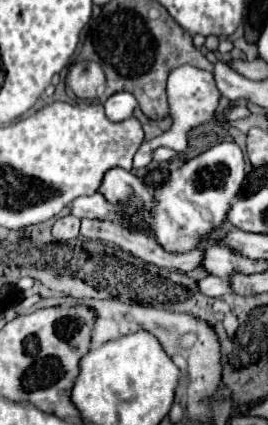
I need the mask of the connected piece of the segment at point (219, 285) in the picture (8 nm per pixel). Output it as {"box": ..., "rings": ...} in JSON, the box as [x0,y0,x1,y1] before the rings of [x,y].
{"box":[197,276,231,298],"rings":[[[205,276],[205,278],[197,280],[197,290],[199,290],[201,294],[213,296],[213,298],[231,292],[231,288],[229,288],[229,280],[225,280],[225,278],[221,280],[221,278],[217,278],[217,276]]]}

